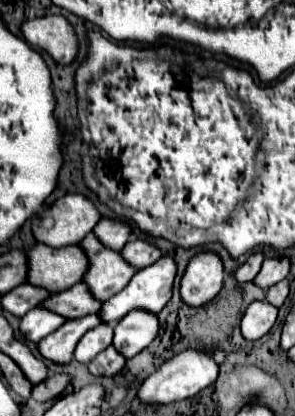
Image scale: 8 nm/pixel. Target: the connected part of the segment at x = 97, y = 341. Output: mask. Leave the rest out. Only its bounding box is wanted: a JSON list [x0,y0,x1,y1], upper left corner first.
[73,325,113,363]

